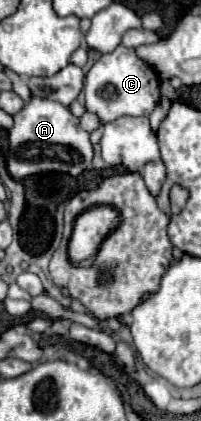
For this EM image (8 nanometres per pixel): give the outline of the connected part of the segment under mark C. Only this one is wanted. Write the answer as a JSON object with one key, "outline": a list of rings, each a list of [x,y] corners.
{"outline":[[[118,45],[112,53],[102,55],[92,65],[88,75],[84,77],[86,109],[96,113],[102,123],[114,121],[122,115],[134,115],[134,117],[144,115],[144,117],[148,117],[160,99],[158,85],[160,85],[158,73],[148,63],[138,59],[134,49]]]}

